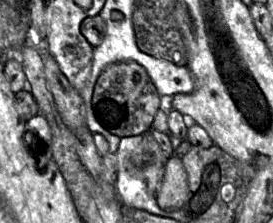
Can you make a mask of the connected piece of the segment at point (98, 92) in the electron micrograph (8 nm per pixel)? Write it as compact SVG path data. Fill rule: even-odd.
M133 60L108 64L100 73L92 94L90 109L94 120L120 138L144 134L152 129L161 97L146 69Z

